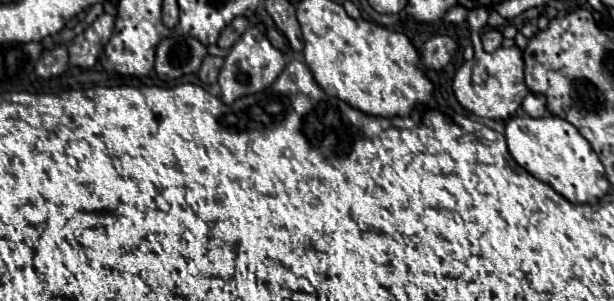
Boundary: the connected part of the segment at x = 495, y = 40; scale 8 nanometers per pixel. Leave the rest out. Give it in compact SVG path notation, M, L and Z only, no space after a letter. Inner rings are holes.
M489 29L489 31L485 31L485 33L481 35L481 41L483 41L483 49L485 49L487 53L491 53L491 51L497 51L497 49L501 47L503 35L501 35L497 29Z

